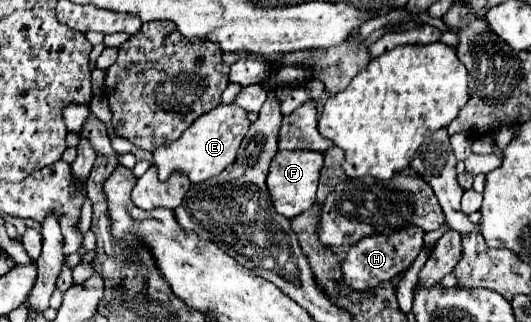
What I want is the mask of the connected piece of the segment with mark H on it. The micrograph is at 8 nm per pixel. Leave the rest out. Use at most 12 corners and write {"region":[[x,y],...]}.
{"region":[[422,228],[374,234],[342,262],[346,284],[368,290],[406,272]]}

